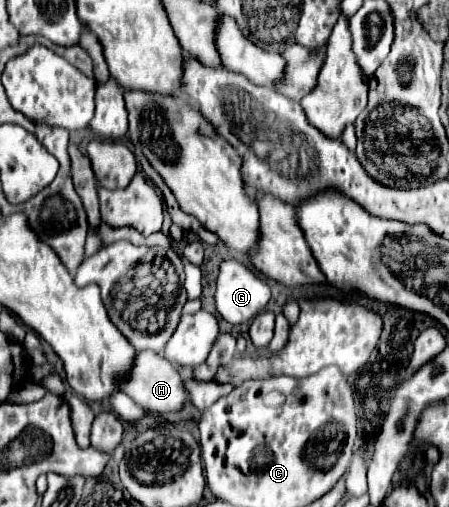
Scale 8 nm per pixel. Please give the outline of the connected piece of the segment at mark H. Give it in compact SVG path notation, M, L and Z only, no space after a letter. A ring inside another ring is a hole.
M138 351L132 363L132 371L128 371L120 381L118 381L118 389L122 393L126 393L134 403L138 403L144 409L150 411L176 411L184 405L184 401L188 399L188 393L184 389L184 381L178 373L178 369L164 357L160 357L154 351Z

